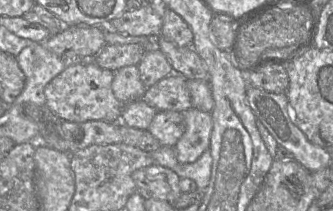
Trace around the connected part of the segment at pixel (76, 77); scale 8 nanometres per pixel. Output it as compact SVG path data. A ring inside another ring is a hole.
M93 60L69 62L65 69L46 85L46 105L64 121L101 120L119 123L124 105L113 93L113 78L113 71L99 67Z

